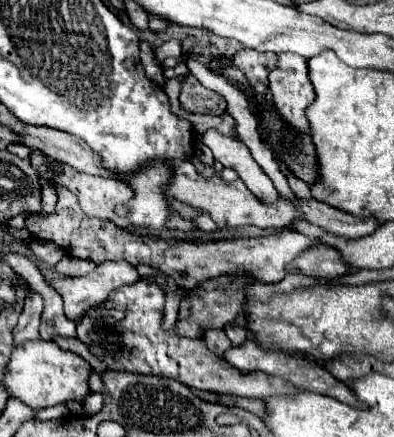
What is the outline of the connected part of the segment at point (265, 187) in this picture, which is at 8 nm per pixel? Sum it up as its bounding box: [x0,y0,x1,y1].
[202,130,278,204]

